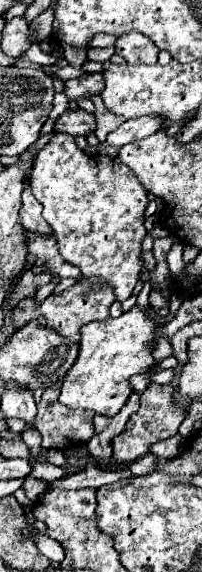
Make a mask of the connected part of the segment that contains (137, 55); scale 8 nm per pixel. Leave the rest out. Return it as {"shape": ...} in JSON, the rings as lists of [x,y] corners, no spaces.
{"shape":[[[136,31],[120,35],[114,47],[116,47],[116,53],[126,59],[128,65],[138,65],[138,63],[154,65],[158,61],[158,47],[142,33],[136,33]]]}

